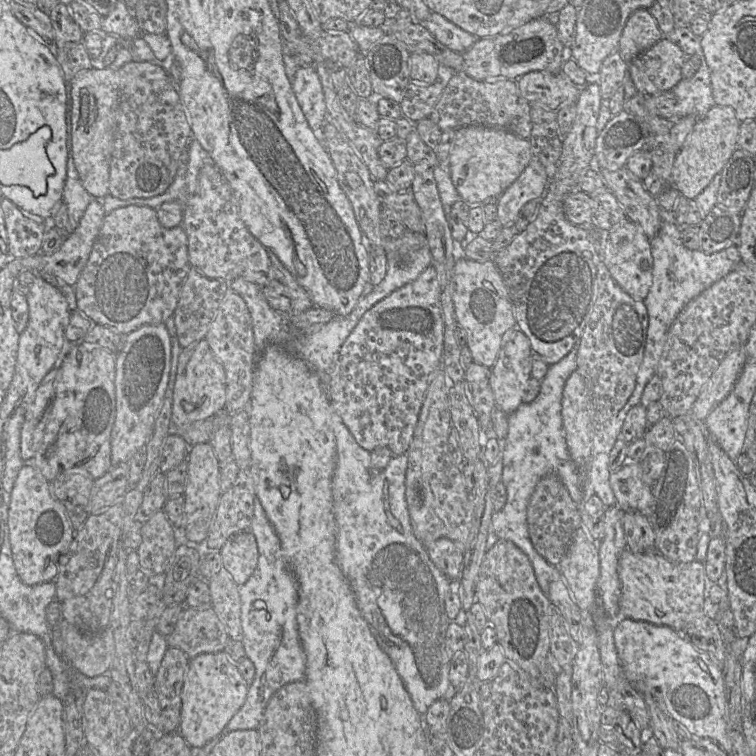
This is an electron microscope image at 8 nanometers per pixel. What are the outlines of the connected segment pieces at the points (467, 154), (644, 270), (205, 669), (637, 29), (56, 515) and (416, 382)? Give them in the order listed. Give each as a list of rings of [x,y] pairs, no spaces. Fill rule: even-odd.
[[[464,126],[455,130],[448,172],[462,200],[471,206],[484,206],[499,196],[519,177],[532,158],[528,139],[488,126]]]
[[[628,218],[609,231],[601,231],[598,253],[613,280],[632,298],[643,301],[652,284],[653,258],[650,240],[643,230]]]
[[[224,651],[203,653],[189,660],[181,693],[178,731],[190,747],[202,748],[217,737],[244,704],[249,685]]]
[[[649,9],[635,10],[623,29],[618,50],[626,63],[664,37]]]
[[[25,463],[15,480],[9,506],[8,527],[14,565],[20,579],[29,586],[55,581],[59,573],[59,560],[69,549],[75,531],[64,505],[53,495],[51,482],[47,481],[32,463]]]
[[[431,264],[416,280],[392,292],[368,310],[342,345],[331,370],[328,373],[328,396],[334,412],[341,418],[356,442],[370,453],[379,447],[387,447],[394,456],[407,454],[420,410],[429,386],[431,374],[443,366],[443,319],[440,303],[440,285],[435,267]]]

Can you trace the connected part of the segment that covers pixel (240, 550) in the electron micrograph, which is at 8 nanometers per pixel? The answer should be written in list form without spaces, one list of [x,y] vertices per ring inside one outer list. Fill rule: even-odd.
[[[251,531],[231,537],[221,548],[222,570],[227,572],[238,586],[247,582],[255,571],[259,552]]]

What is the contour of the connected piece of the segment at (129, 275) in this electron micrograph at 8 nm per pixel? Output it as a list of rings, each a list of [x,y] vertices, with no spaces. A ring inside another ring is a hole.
[[[129,205],[105,215],[89,259],[72,292],[72,305],[94,324],[100,324],[127,335],[144,325],[165,323],[173,316],[180,291],[191,265],[187,236],[183,227],[162,227],[157,210],[144,205]]]

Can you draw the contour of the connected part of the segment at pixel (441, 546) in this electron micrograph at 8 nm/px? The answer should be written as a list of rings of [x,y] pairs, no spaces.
[[[440,538],[426,546],[435,566],[451,581],[459,580],[463,570],[464,551],[462,544],[448,538]]]

